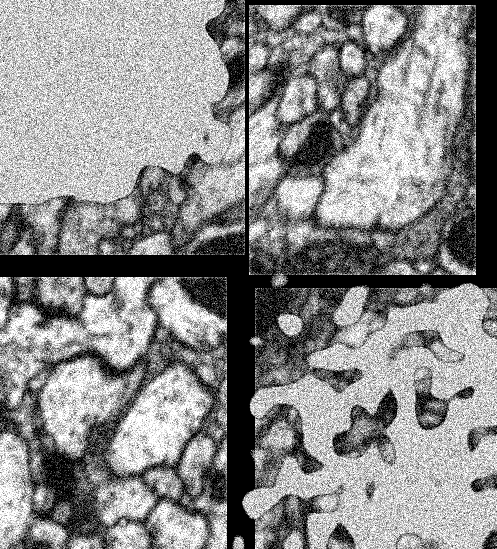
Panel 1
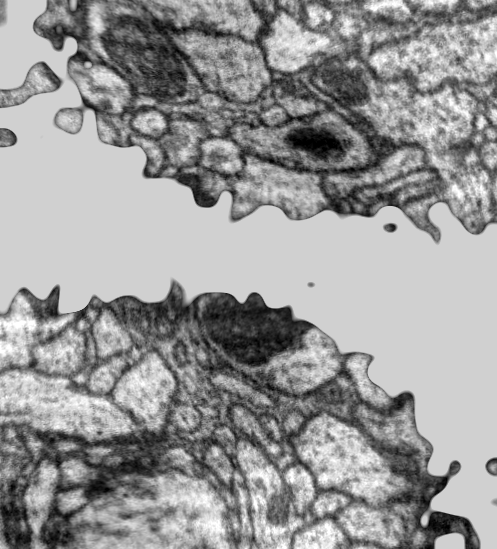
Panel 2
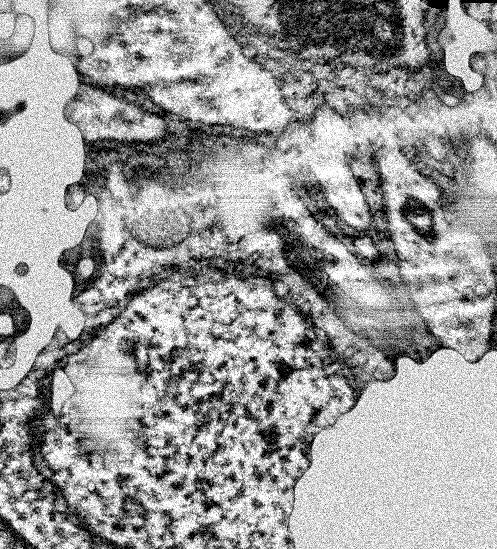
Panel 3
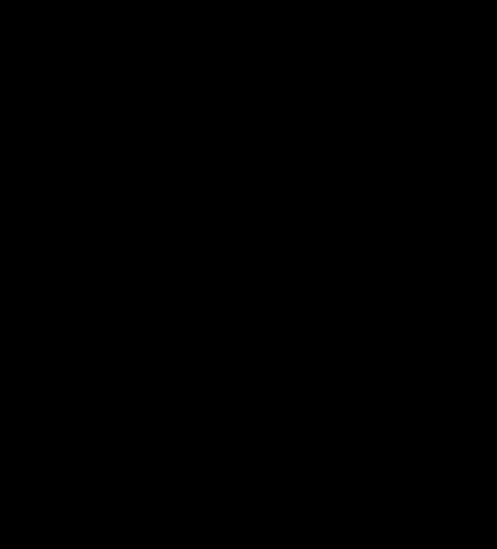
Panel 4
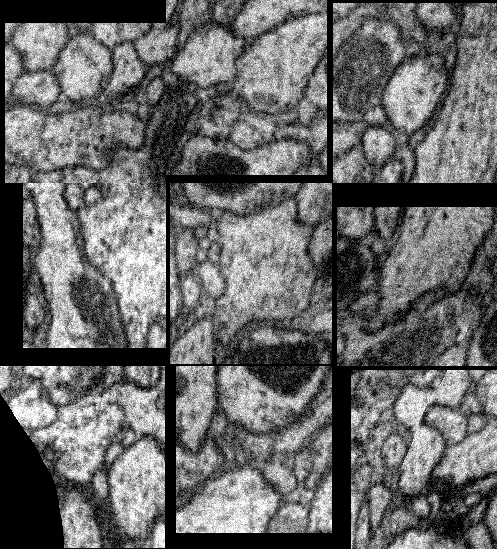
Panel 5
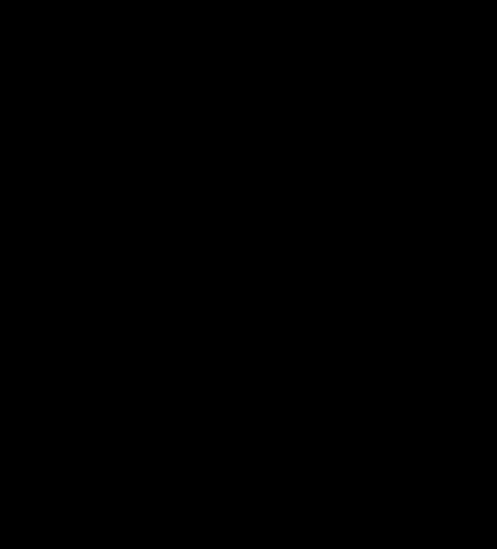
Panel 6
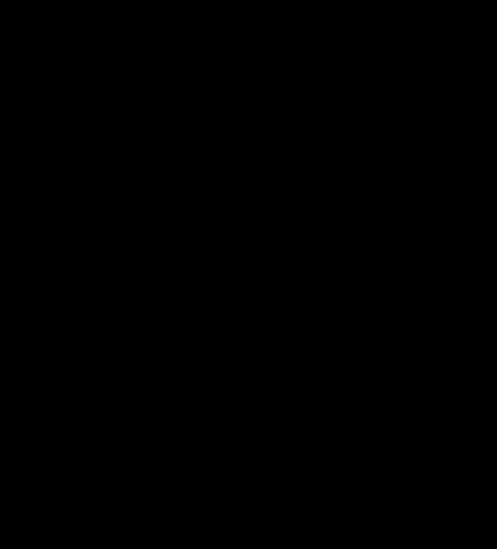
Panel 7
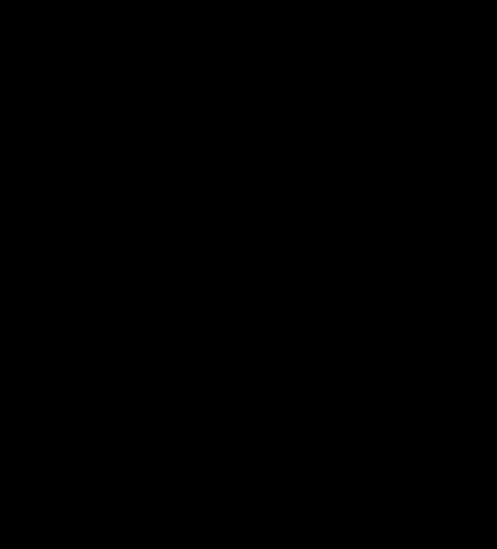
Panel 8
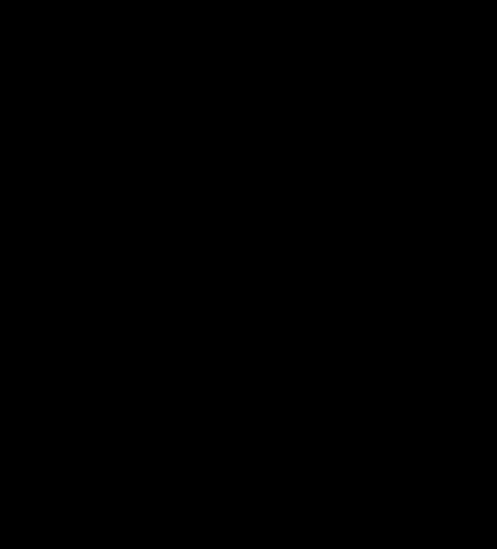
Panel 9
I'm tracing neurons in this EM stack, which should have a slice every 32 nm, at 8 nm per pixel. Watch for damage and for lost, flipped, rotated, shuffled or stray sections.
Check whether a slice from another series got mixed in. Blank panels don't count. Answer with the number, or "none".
3

